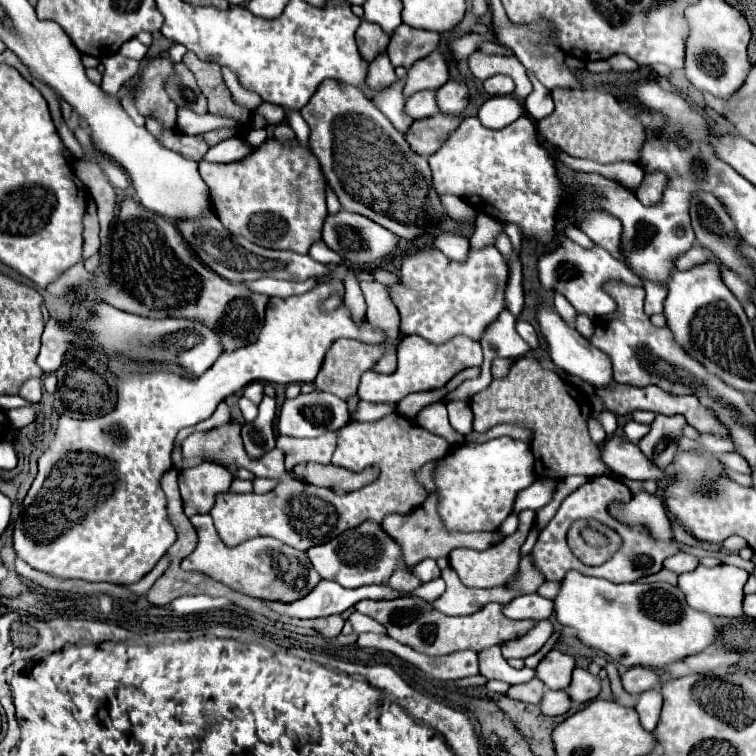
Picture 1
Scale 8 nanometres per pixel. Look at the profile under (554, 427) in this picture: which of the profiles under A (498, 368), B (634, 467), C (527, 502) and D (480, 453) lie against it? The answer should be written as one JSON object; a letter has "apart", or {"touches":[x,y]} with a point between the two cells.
{"A":{"touches":[507,372]},"B":{"touches":[603,461]},"C":{"touches":[547,478]},"D":{"touches":[534,460]}}

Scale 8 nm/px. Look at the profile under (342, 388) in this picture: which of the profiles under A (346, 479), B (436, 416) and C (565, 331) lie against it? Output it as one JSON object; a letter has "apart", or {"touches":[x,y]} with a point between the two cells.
{"A":"apart","B":"apart","C":"apart"}

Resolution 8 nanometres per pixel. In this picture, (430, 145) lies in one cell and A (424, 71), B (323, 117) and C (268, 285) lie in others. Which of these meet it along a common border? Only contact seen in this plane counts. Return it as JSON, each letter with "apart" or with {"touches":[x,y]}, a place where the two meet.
{"A":"apart","B":{"touches":[412,148]},"C":"apart"}

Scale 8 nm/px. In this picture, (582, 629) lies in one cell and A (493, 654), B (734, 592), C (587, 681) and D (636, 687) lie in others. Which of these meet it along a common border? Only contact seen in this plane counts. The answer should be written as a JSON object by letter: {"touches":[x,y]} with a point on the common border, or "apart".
{"A":"apart","B":{"touches":[691,607]},"C":"apart","D":{"touches":[644,667]}}

